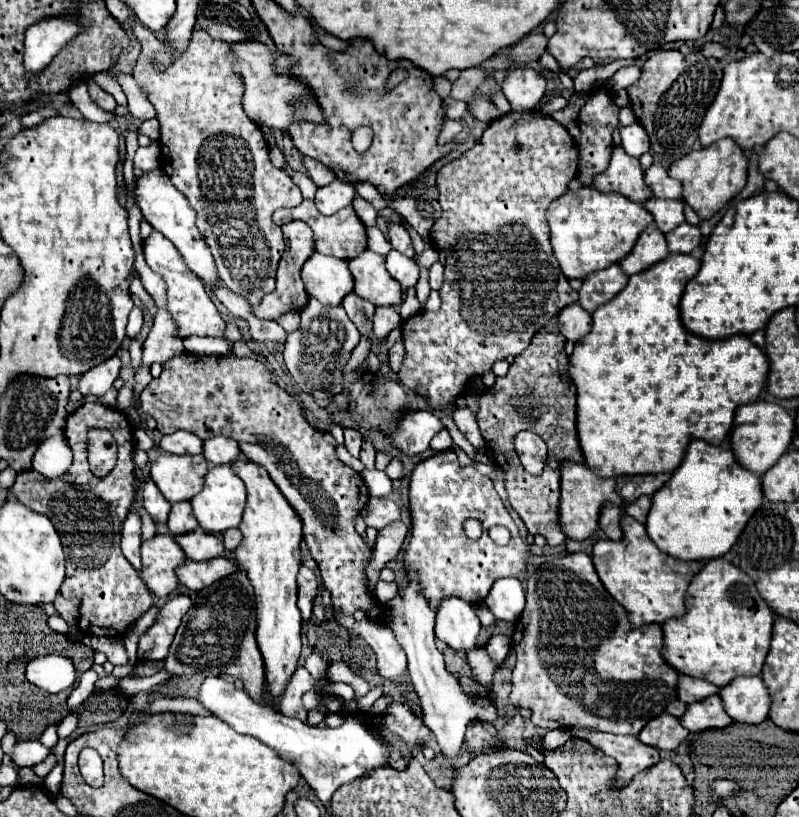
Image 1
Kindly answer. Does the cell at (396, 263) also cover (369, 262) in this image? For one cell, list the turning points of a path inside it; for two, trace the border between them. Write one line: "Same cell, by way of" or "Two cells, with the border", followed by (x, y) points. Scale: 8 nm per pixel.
Two cells, with the border (385, 257), (385, 265), (388, 269), (388, 272), (390, 273), (390, 276), (398, 280), (398, 282), (400, 282), (404, 292)

